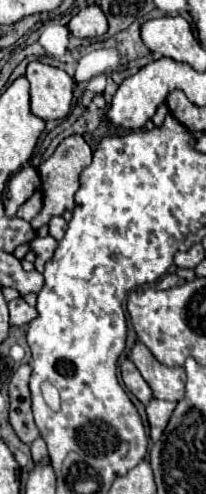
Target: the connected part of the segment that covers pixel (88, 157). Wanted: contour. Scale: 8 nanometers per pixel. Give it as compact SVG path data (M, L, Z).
M70 135L56 147L52 157L48 157L38 167L38 173L42 179L43 207L40 215L36 215L30 221L30 225L34 229L40 229L56 215L64 215L66 211L74 211L74 193L78 191L78 185L80 185L80 173L82 173L82 169L86 169L90 165L90 161L92 161L92 149L84 141L84 137L82 135Z

